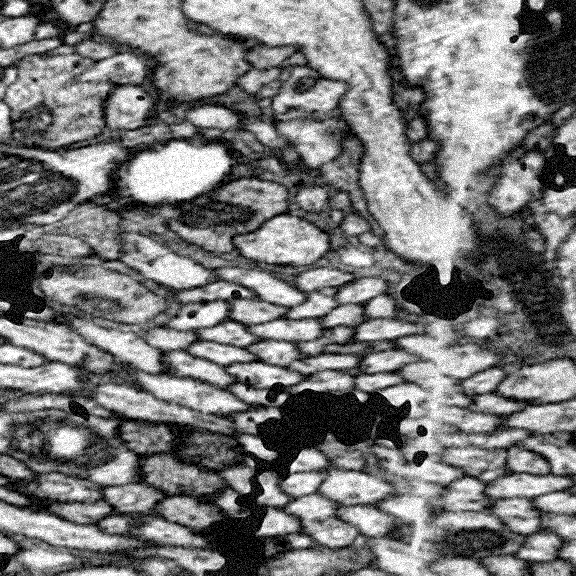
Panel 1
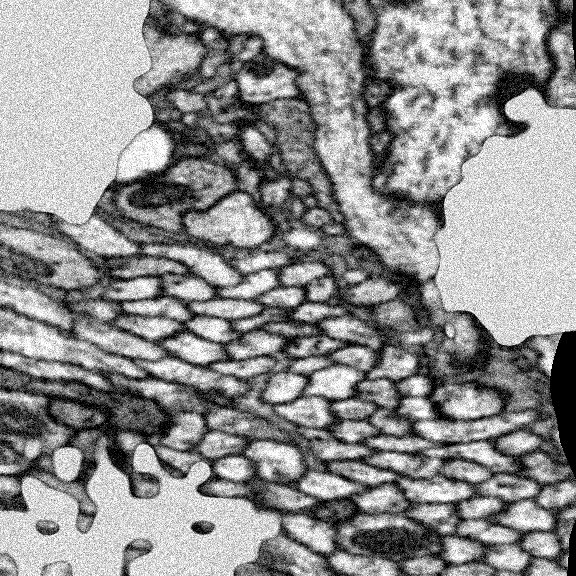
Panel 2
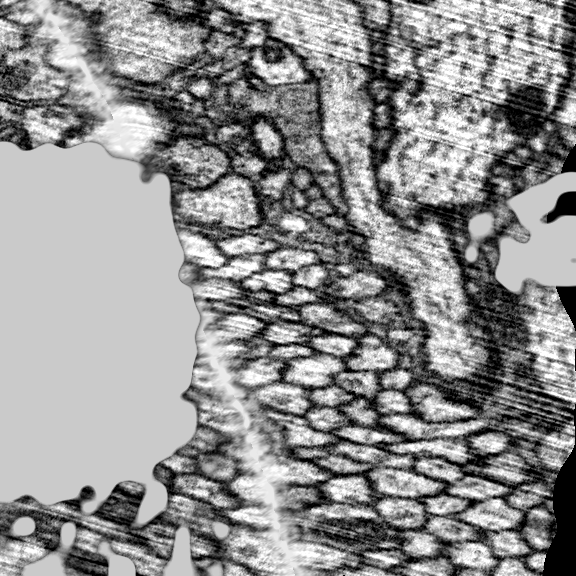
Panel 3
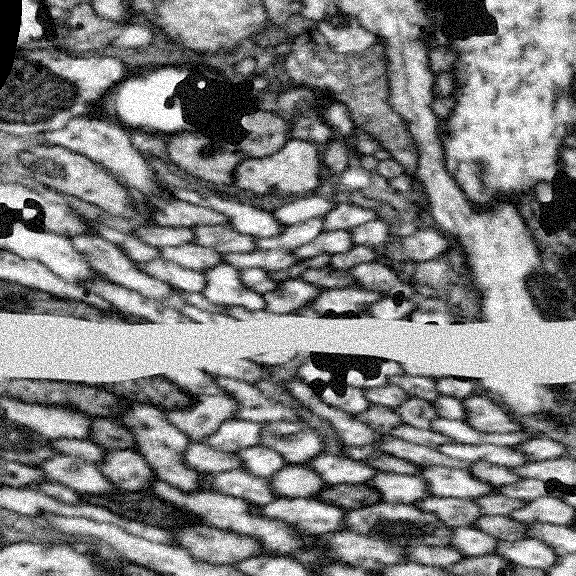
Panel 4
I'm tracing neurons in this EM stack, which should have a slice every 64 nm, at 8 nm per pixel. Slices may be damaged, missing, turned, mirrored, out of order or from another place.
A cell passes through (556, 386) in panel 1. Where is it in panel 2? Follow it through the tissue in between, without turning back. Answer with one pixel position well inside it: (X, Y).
(463, 401)

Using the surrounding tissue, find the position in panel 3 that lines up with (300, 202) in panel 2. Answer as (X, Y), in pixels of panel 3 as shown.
(301, 190)

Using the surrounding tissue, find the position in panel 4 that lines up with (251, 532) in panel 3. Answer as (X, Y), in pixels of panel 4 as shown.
(307, 526)

